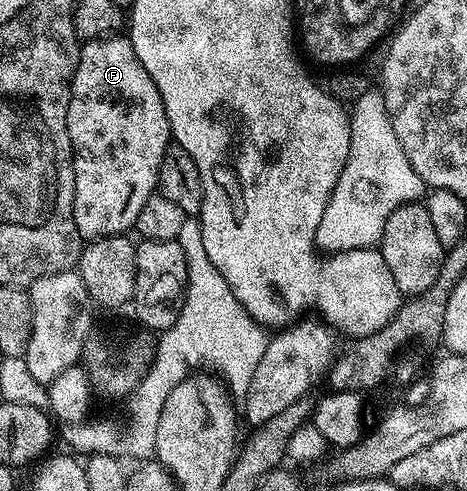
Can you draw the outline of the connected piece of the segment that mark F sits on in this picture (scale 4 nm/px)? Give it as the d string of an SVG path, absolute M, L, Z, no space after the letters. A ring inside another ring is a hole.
M127 36L93 38L81 45L78 68L72 74L72 99L66 116L66 124L70 132L72 163L74 164L74 224L78 224L81 239L111 238L128 232L124 230L131 231L138 220L138 212L142 212L142 204L146 204L146 200L150 200L150 196L157 193L160 169L162 168L162 156L168 145L173 141L172 129L166 120L166 108L162 96L158 92L158 84L154 84L150 72L146 72L146 68L142 68L142 60L138 60L138 56L132 47L131 38Z

